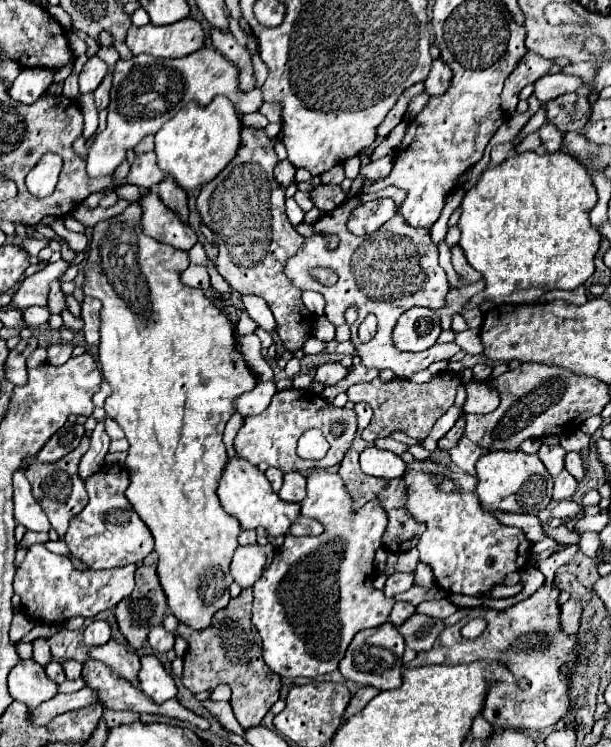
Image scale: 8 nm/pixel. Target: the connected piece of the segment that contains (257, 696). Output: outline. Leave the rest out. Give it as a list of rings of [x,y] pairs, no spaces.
[[[245,588],[237,598],[229,600],[229,606],[213,618],[213,624],[203,630],[193,630],[185,624],[177,626],[177,634],[187,642],[187,652],[183,656],[185,672],[183,686],[193,694],[203,690],[213,690],[217,684],[229,684],[233,690],[231,708],[237,722],[247,730],[257,726],[269,708],[279,700],[281,678],[271,672],[263,660],[263,648],[259,632],[249,624],[253,602],[253,590]]]

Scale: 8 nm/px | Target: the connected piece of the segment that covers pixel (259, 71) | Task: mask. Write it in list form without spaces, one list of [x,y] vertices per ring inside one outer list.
[[[255,52],[251,54],[251,60],[253,60],[253,70],[255,70],[255,78],[257,78],[257,86],[261,86],[267,78],[267,68],[265,68],[265,62],[261,60],[261,56]]]

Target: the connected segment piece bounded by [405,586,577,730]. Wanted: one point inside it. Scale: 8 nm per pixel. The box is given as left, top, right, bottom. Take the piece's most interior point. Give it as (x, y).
(527, 637)

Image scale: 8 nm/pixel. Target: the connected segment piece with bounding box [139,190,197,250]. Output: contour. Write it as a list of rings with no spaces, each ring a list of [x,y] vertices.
[[[151,190],[141,192],[139,204],[141,204],[139,224],[147,236],[179,250],[189,250],[197,242],[197,234],[189,228],[189,224],[181,224],[175,212],[171,212],[155,192]]]

